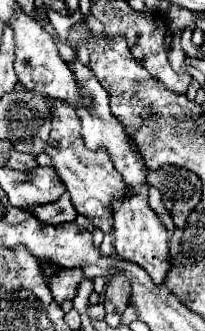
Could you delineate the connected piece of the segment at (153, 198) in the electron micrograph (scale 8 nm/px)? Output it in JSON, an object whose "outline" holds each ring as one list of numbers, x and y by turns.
{"outline":[[149,186,148,203,162,218,165,228,167,228,167,230,173,230,173,228,175,228,173,218,171,218,171,214,163,204,161,193,155,187]]}

